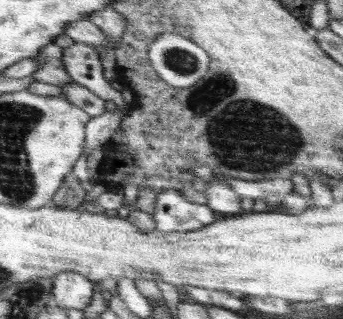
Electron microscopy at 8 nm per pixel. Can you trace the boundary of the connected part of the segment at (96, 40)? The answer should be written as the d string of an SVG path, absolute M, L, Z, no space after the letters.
M88 19L69 23L63 33L73 38L76 42L85 43L85 45L93 47L96 53L99 54L103 53L103 51L115 50L120 43L119 39L108 37L97 25L92 24Z

